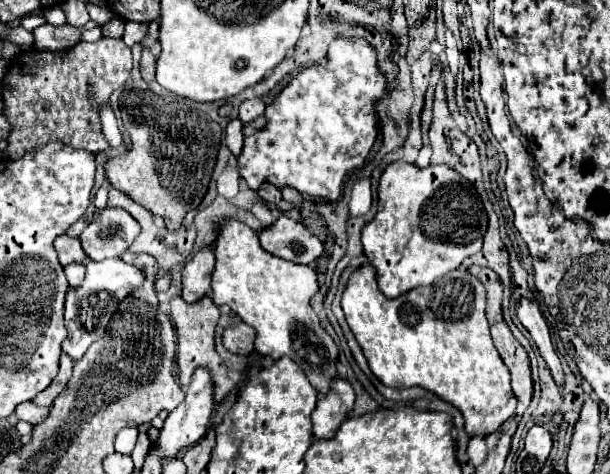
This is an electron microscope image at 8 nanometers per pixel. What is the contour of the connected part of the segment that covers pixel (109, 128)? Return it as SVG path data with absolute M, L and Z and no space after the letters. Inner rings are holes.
M109 102L101 108L100 119L102 121L103 134L109 140L109 146L117 148L121 144L121 130L117 126L117 120Z

